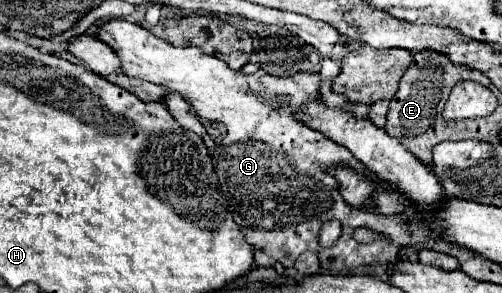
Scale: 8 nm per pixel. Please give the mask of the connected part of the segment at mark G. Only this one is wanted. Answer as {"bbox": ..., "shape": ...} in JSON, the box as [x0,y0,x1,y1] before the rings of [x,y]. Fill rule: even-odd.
{"bbox":[98,20,414,270],"shape":[[[112,20],[104,24],[98,30],[98,38],[120,56],[124,74],[164,84],[166,88],[180,92],[200,118],[220,120],[226,124],[228,136],[212,152],[214,170],[222,194],[228,198],[234,220],[244,232],[248,244],[264,250],[286,268],[292,268],[296,258],[306,250],[318,254],[324,270],[346,270],[362,264],[394,266],[398,262],[398,248],[410,242],[410,228],[414,222],[400,212],[380,214],[370,208],[350,206],[340,196],[336,176],[328,170],[344,164],[360,176],[366,176],[368,168],[356,160],[348,148],[332,142],[328,136],[300,120],[300,108],[304,108],[304,102],[320,96],[322,78],[318,72],[270,76],[264,74],[264,70],[256,70],[250,76],[240,74],[230,70],[224,60],[210,56],[196,46],[176,48],[128,20]],[[284,96],[290,96],[288,104],[272,104]],[[328,220],[338,220],[342,224],[342,234],[334,246],[324,248],[318,242],[318,236],[322,224]],[[358,226],[368,226],[392,240],[358,244],[352,236]]]}

